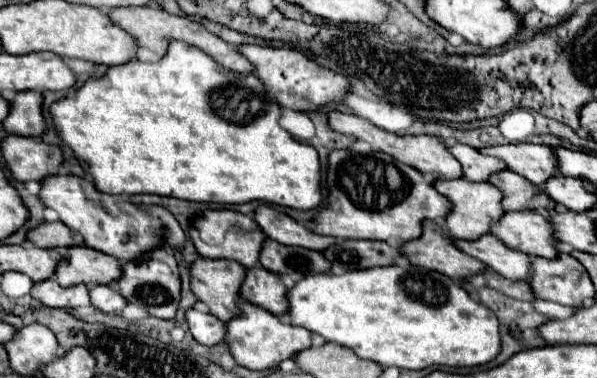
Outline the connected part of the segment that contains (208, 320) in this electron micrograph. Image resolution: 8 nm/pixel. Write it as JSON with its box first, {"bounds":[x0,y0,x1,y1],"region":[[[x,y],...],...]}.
{"bounds":[186,301,224,346],"region":[[[198,301],[193,308],[186,310],[186,322],[196,342],[214,346],[224,340],[224,322],[210,314],[208,306]]]}

